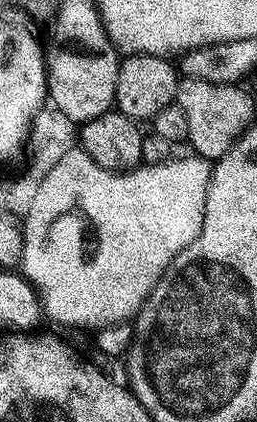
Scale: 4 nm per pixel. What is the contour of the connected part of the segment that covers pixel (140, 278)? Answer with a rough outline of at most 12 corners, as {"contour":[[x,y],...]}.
{"contour":[[73,148],[22,218],[45,315],[135,319],[200,235],[213,163]]}

